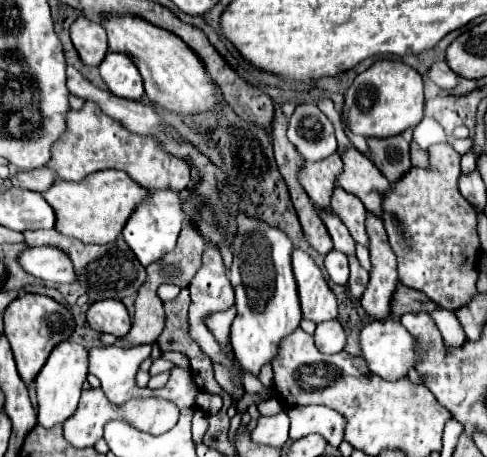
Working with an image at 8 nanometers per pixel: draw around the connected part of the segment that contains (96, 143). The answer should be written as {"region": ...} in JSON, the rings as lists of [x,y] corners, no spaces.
{"region":[[[85,101],[83,109],[67,113],[67,133],[51,147],[51,161],[45,167],[55,169],[55,173],[67,181],[81,181],[97,169],[121,169],[145,189],[171,187],[181,191],[191,181],[189,167],[183,159],[167,153],[153,137],[135,135],[123,129],[119,121],[107,117],[99,105],[91,101]]]}

